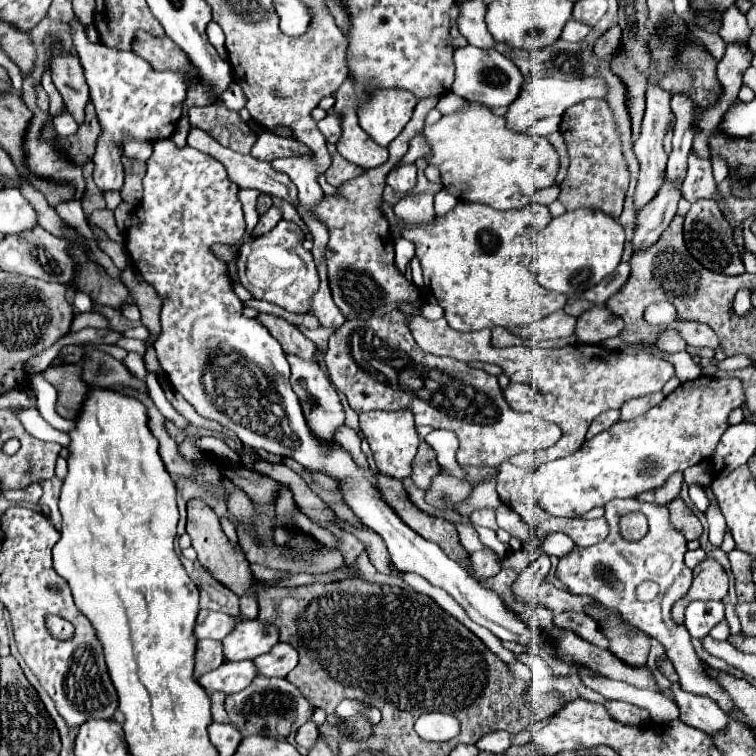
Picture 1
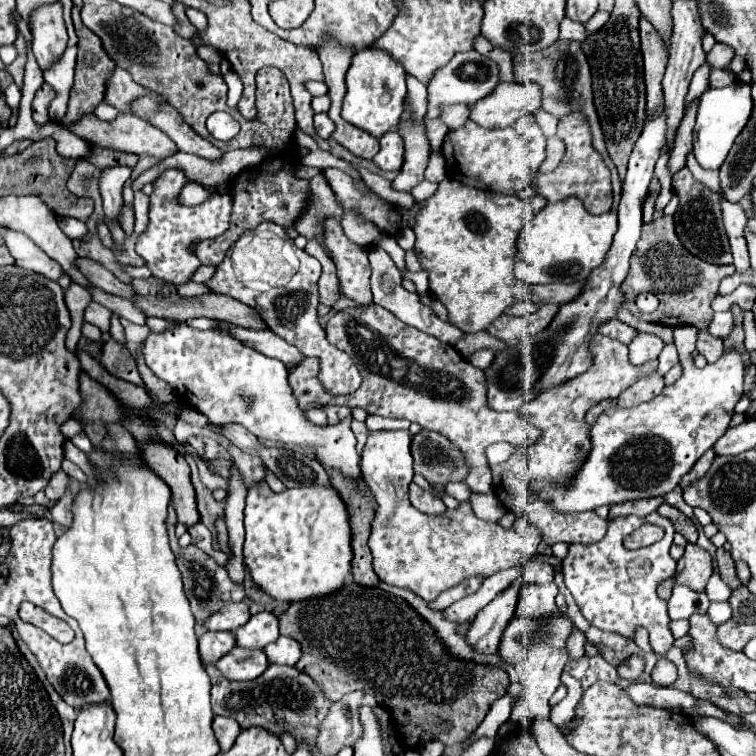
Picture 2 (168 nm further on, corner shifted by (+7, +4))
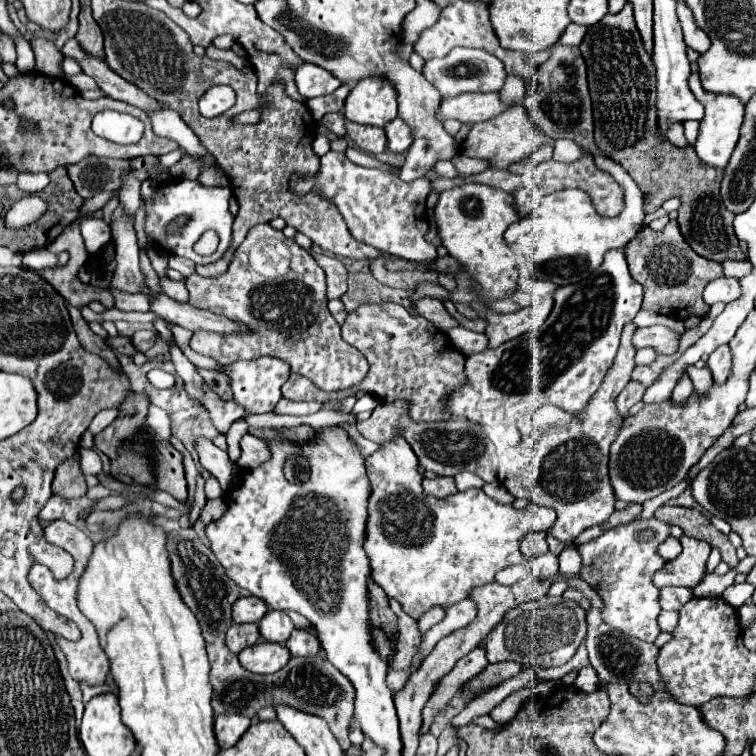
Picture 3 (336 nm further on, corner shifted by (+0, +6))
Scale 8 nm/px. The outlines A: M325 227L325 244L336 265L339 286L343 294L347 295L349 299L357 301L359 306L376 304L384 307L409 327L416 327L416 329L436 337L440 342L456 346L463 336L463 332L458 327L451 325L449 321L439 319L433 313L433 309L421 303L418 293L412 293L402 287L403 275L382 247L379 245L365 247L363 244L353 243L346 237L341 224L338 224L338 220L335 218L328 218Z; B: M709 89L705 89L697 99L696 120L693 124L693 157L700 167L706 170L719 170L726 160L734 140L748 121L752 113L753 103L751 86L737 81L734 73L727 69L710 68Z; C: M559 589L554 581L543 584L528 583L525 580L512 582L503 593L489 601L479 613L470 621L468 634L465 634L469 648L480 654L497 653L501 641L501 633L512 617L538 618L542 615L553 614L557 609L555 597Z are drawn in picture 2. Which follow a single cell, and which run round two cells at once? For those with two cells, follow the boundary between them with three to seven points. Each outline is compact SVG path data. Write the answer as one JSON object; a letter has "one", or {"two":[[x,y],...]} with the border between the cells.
{"A":{"two":[[369,247],[367,258],[370,265],[370,290],[373,303]]},"B":{"two":[[736,81],[718,88],[709,88]]},"C":{"two":[[520,581],[516,590],[515,616]]}}

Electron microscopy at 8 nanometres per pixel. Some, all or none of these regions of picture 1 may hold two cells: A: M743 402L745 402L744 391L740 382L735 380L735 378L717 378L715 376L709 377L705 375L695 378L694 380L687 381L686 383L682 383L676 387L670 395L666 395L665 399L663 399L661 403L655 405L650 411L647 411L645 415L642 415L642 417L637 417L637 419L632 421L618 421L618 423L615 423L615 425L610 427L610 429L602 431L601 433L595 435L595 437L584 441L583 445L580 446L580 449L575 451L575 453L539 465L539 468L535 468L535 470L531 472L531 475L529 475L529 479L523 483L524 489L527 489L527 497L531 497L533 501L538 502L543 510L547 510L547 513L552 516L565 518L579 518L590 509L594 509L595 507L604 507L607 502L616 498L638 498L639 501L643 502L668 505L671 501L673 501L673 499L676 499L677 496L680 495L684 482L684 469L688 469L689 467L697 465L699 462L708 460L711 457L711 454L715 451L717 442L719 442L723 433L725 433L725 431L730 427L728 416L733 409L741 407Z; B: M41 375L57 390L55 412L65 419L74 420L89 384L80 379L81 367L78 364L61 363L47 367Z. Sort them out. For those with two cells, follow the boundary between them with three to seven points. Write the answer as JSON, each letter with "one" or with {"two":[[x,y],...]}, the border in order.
{"A":{"two":[[682,472],[676,470],[661,484],[644,490],[638,497]]},"B":"one"}

